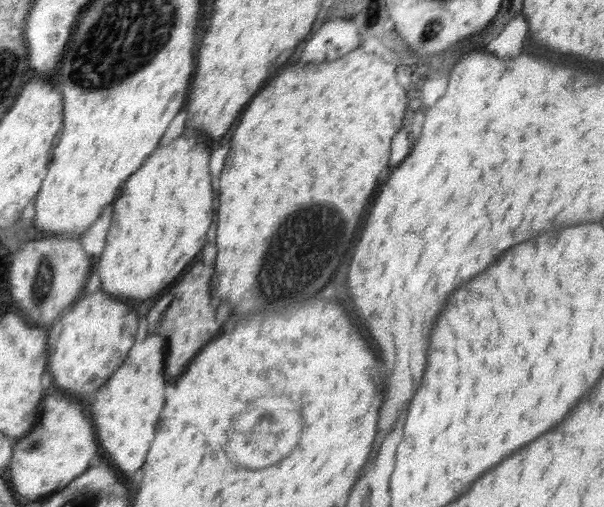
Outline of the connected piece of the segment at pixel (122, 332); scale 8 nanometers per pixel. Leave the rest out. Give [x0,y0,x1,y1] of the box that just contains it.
[47,288,138,397]

